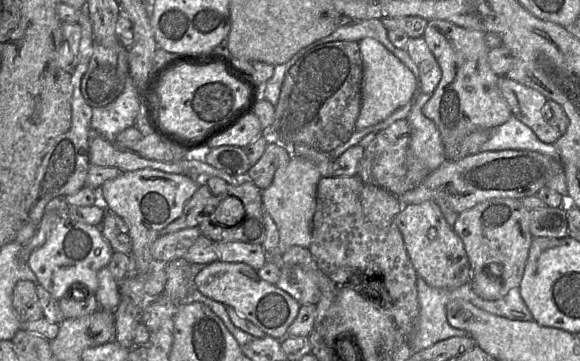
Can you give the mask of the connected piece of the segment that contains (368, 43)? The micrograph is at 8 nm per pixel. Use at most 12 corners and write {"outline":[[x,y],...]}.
{"outline":[[376,39],[359,42],[362,104],[355,129],[413,96],[413,73]]}

